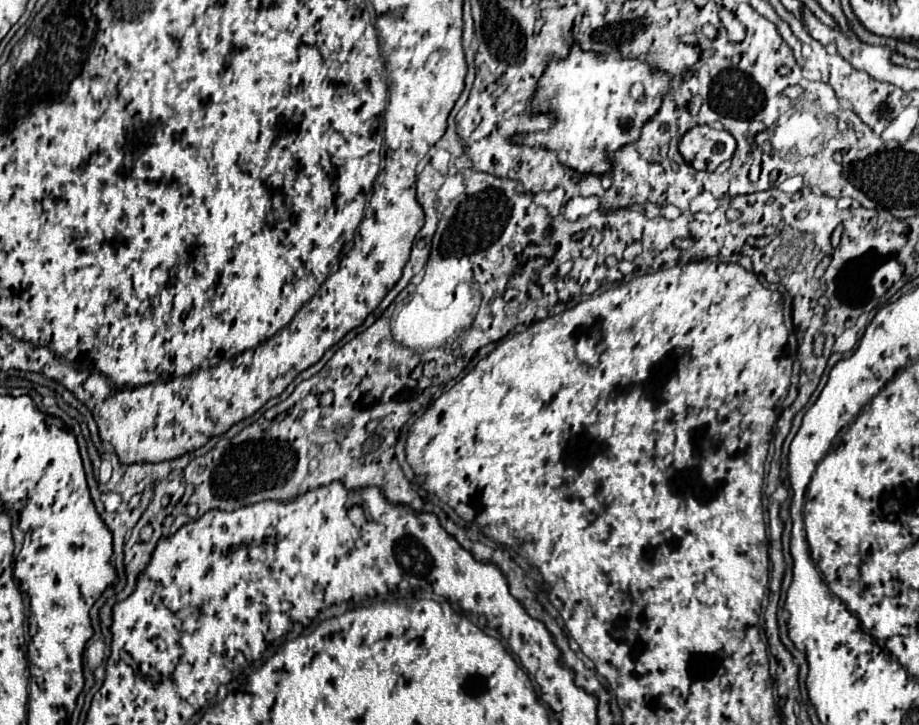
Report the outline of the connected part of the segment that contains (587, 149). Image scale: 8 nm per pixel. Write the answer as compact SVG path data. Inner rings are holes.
M574 43L566 59L546 67L534 95L534 113L552 113L556 121L548 131L514 135L512 143L554 149L560 163L580 175L606 175L612 169L610 157L624 145L638 141L642 125L658 113L668 83L670 75L652 69L644 59L584 51ZM636 85L642 87L642 93L634 97L632 87Z

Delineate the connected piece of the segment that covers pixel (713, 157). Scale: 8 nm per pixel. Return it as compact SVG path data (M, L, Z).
M708 125L694 127L682 137L680 151L694 169L716 171L722 163L730 161L736 151L736 139L728 131L716 131Z

